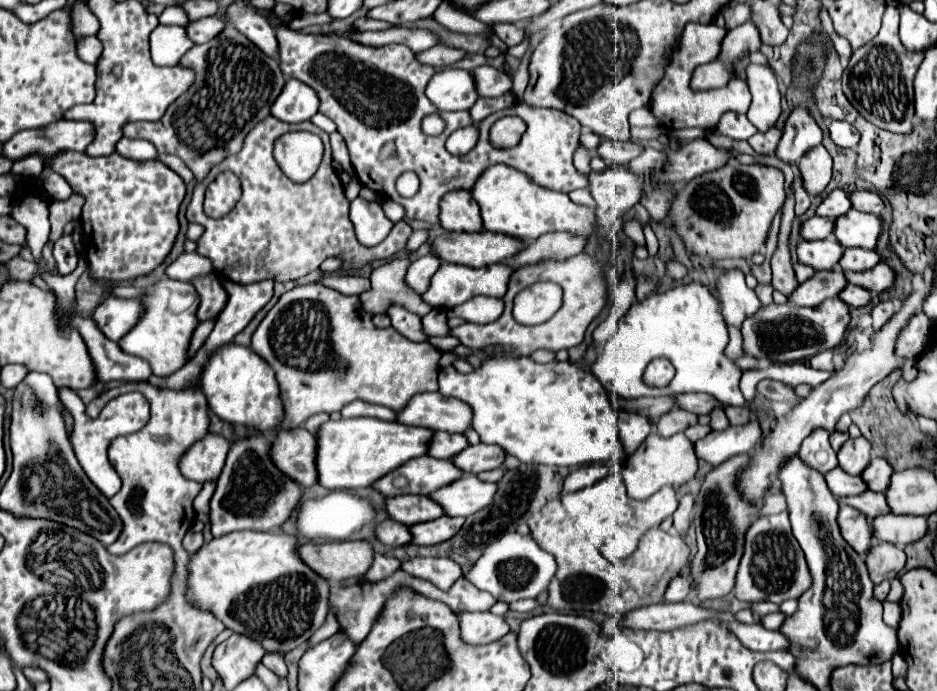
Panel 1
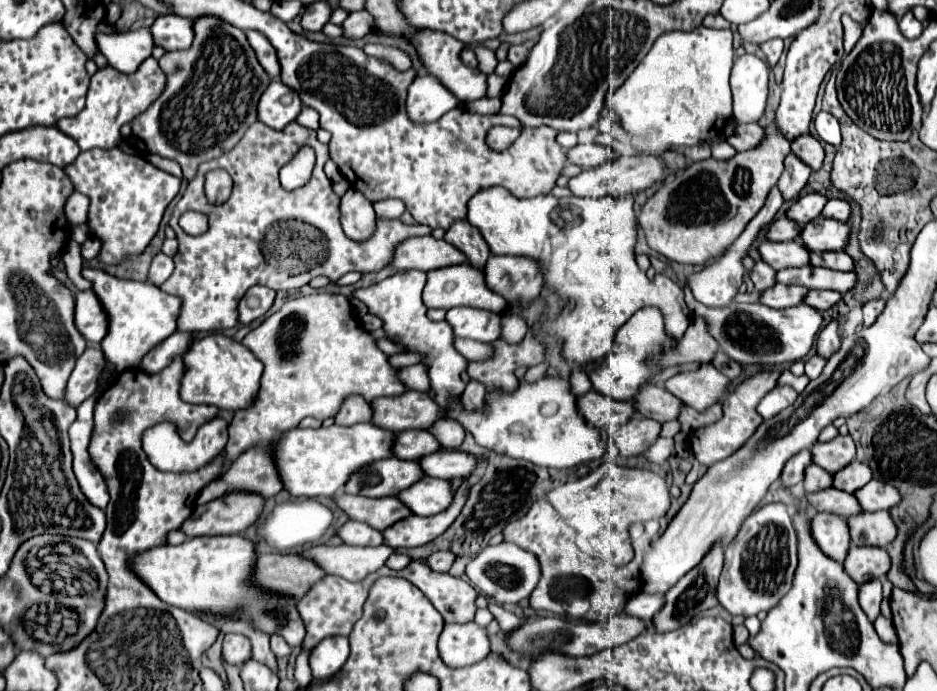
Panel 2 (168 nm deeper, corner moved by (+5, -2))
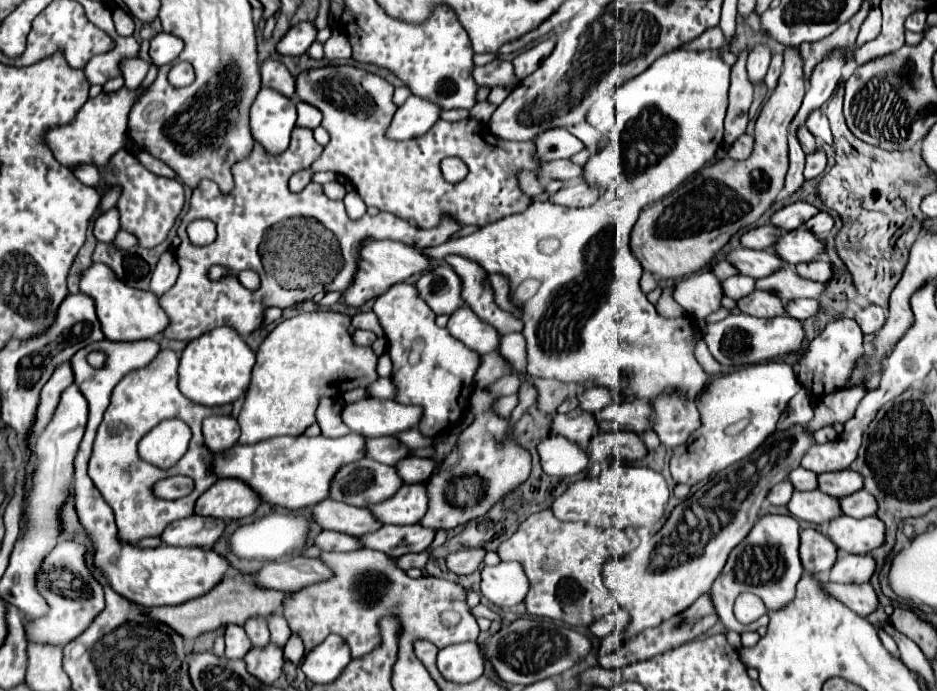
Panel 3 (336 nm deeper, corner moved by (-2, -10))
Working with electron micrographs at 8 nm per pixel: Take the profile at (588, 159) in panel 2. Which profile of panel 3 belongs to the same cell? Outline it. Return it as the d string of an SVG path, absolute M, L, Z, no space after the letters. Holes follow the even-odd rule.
M553 160L553 162L545 162L541 174L537 176L541 182L545 180L563 180L563 182L569 182L569 180L579 180L583 178L583 166L577 166L575 162L571 160Z

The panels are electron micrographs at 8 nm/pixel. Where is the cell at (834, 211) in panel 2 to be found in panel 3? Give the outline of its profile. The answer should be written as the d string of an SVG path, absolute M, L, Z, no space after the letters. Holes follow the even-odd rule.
M819 212L813 220L809 220L809 222L805 224L805 228L811 230L811 232L815 232L815 234L827 234L833 226L835 226L835 220L833 220L833 216L827 214L827 212Z

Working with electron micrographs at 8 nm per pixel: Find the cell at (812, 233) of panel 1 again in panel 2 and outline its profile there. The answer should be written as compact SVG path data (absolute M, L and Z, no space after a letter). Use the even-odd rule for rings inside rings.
M782 216L782 218L776 218L768 228L766 228L766 240L772 240L772 242L784 242L784 240L794 240L798 238L800 234L800 228L796 222L792 222L790 218Z

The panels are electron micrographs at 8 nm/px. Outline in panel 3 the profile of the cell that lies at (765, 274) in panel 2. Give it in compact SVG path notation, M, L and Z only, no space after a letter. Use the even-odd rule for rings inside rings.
M741 274L731 276L731 278L723 280L725 294L727 294L729 298L739 300L739 298L743 298L745 294L755 292L755 282L757 282L757 280L755 280L755 278L751 278L751 276L741 276Z

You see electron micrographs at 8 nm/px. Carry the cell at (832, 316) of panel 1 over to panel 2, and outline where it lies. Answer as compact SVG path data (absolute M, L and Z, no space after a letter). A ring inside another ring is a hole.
M686 292L686 304L694 316L700 316L708 324L710 336L718 342L720 350L740 364L792 364L802 360L822 328L822 314L816 308L798 304L794 308L768 308L764 304L732 304L722 308L702 306Z

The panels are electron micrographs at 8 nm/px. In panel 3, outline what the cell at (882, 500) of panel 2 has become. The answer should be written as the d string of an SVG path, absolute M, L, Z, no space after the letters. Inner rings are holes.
M859 490L857 494L845 496L839 502L841 502L841 510L853 518L873 516L873 514L877 514L877 508L879 508L877 498L873 494L869 494L867 490Z

